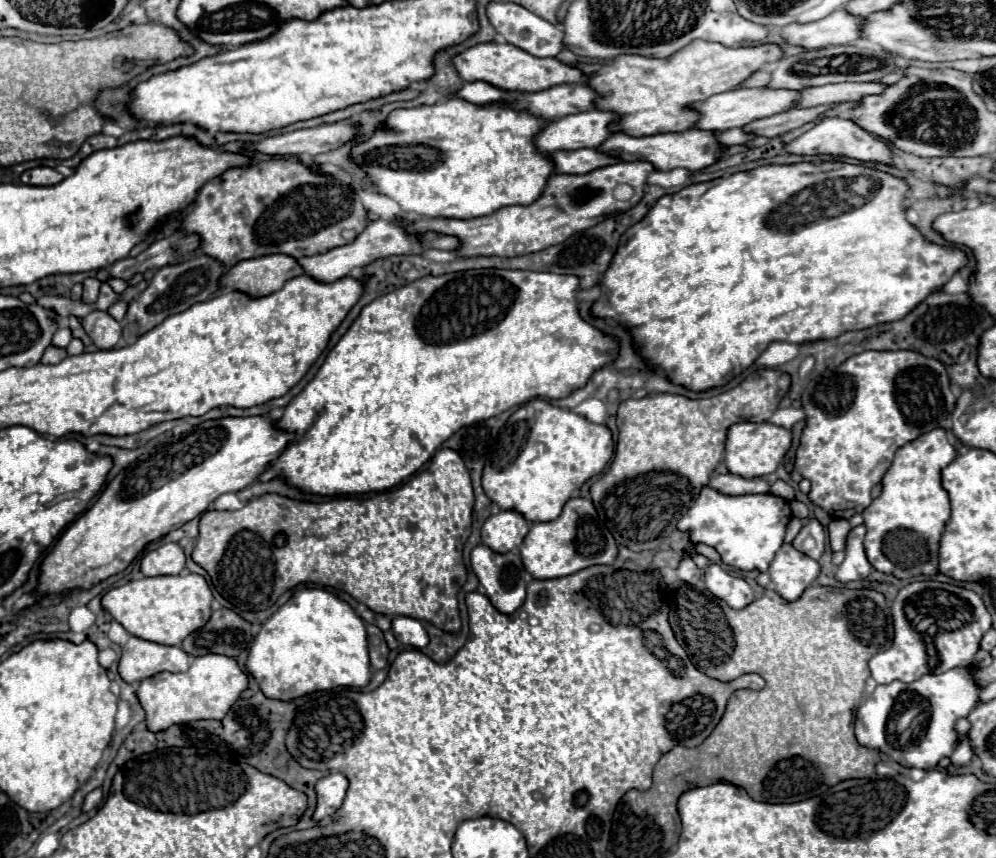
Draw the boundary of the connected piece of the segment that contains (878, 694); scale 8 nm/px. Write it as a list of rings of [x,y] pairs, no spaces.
[[[953,668],[945,674],[925,674],[911,684],[893,680],[875,686],[857,710],[855,736],[861,746],[881,750],[901,766],[933,770],[941,758],[951,756],[957,750],[959,732],[955,724],[977,708],[979,692],[971,668]]]

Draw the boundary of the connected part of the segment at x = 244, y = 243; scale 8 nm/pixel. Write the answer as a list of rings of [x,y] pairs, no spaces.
[[[275,158],[257,162],[249,168],[231,168],[221,176],[209,180],[199,190],[193,210],[183,218],[185,230],[201,236],[201,252],[221,260],[229,268],[241,260],[259,258],[265,254],[281,252],[293,258],[303,258],[329,252],[337,246],[345,246],[341,230],[353,228],[357,232],[363,232],[365,224],[367,224],[367,210],[347,182],[315,174],[299,160],[275,160]]]

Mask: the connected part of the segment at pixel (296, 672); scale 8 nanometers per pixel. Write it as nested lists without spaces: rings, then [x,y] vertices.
[[[303,588],[297,590],[287,604],[283,604],[265,624],[261,624],[259,634],[253,640],[245,670],[253,676],[265,696],[271,700],[295,700],[309,692],[331,690],[337,686],[363,688],[371,678],[371,664],[367,654],[367,632],[363,620],[353,612],[353,608],[339,600],[335,594],[323,588]]]

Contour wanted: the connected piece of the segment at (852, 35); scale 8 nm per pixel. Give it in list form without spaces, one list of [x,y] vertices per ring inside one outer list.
[[[835,10],[817,22],[785,26],[783,38],[789,44],[803,46],[807,50],[825,48],[831,44],[851,44],[861,38],[861,18],[845,10]]]

